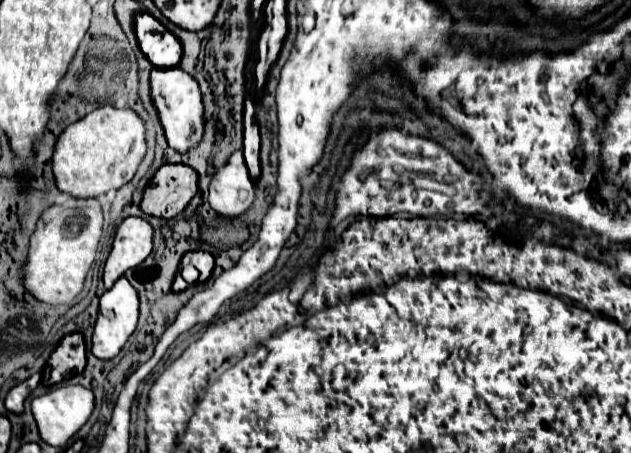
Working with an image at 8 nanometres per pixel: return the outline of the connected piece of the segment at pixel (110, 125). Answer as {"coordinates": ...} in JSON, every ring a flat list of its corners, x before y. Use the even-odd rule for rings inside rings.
{"coordinates":[[99,107,77,123,69,125,55,143,53,175,57,189,71,197,99,197,109,189,129,183,145,155,145,125,131,109]]}

